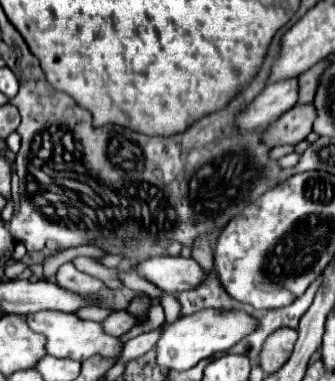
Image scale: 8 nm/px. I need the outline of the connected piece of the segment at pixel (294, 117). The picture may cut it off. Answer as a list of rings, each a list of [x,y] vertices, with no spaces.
[[[296,104],[270,124],[268,132],[264,132],[264,142],[270,148],[280,144],[298,144],[312,132],[314,120],[316,108],[312,108],[312,104]]]

